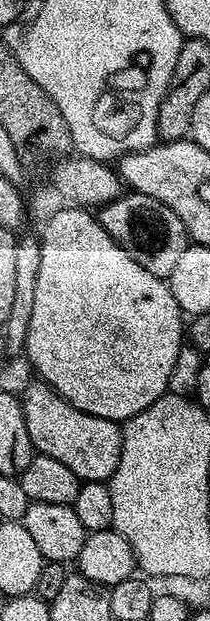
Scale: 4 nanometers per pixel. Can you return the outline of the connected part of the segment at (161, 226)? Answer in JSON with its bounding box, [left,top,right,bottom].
[98,191,190,279]

